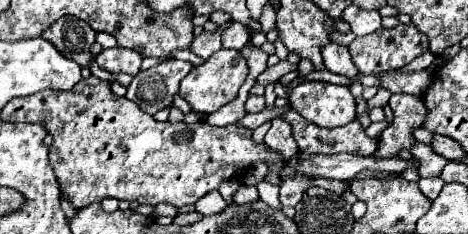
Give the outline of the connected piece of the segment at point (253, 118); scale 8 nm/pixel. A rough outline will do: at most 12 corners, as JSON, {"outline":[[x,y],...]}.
{"outline":[[265,108],[256,114],[246,114],[239,121],[245,128],[254,130],[266,121],[279,117],[283,109]]}

